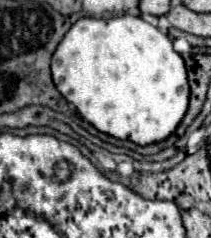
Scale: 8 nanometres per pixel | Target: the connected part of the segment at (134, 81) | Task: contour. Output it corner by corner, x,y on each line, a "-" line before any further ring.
116,16
116,18
110,18
110,20
104,20
104,18
80,18
64,36
64,40
60,42
60,46
56,48
54,52
54,58
52,58
52,78
54,78
54,84
58,88
58,92
76,106
76,110
94,126
98,128
100,132
104,134
110,134
114,138
120,138
120,140
130,140
134,144
140,144
140,146
148,146
152,142
162,142
166,140
176,128
178,124
182,122
186,110
188,110
188,96
190,96
190,86
188,86
188,74
186,74
186,66
184,66
184,60
182,56
172,48
172,42
166,34
162,34
156,26
148,24
146,20
142,20
140,16

